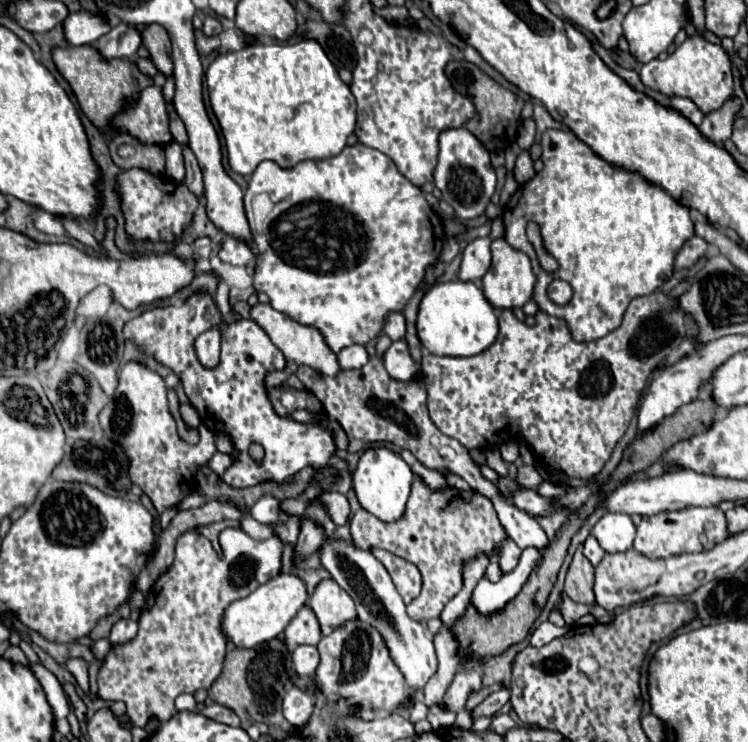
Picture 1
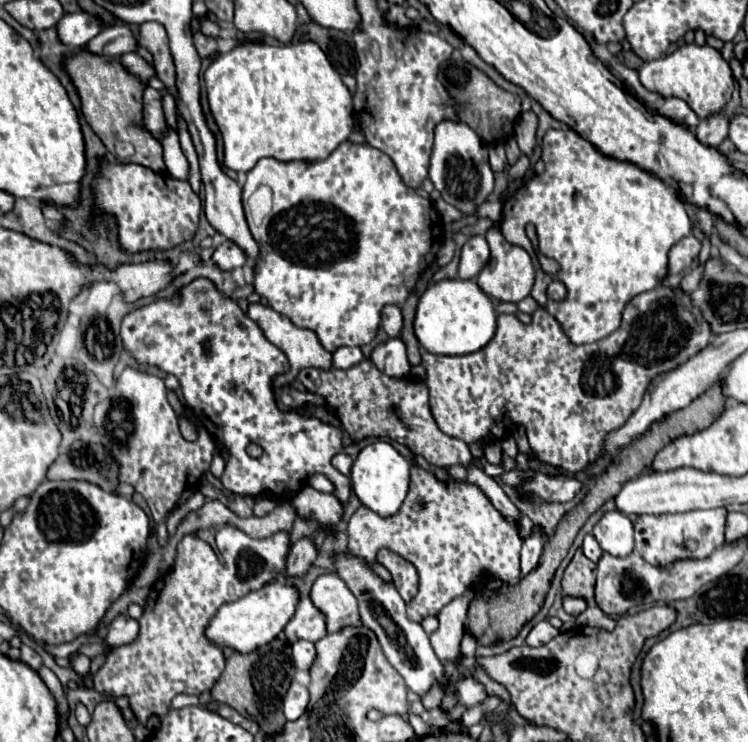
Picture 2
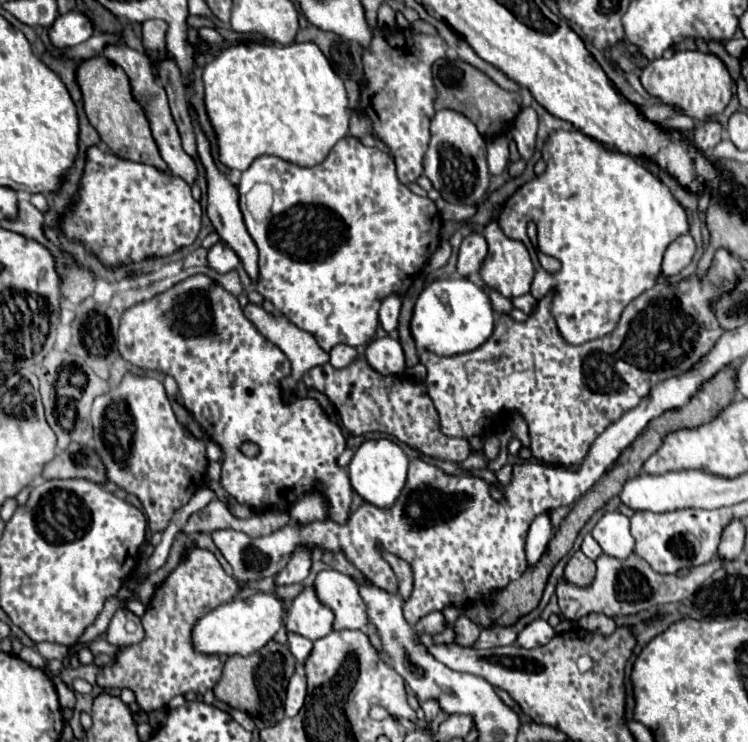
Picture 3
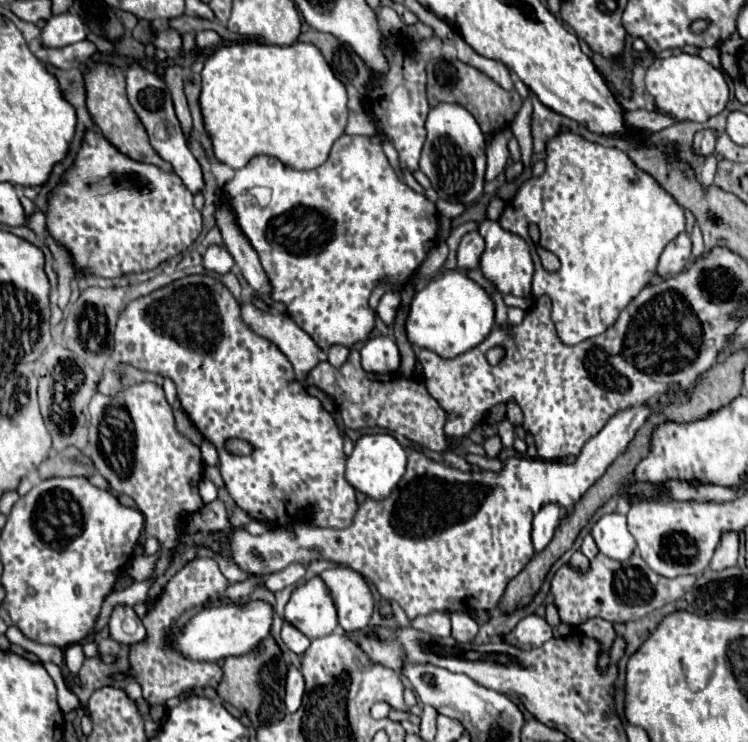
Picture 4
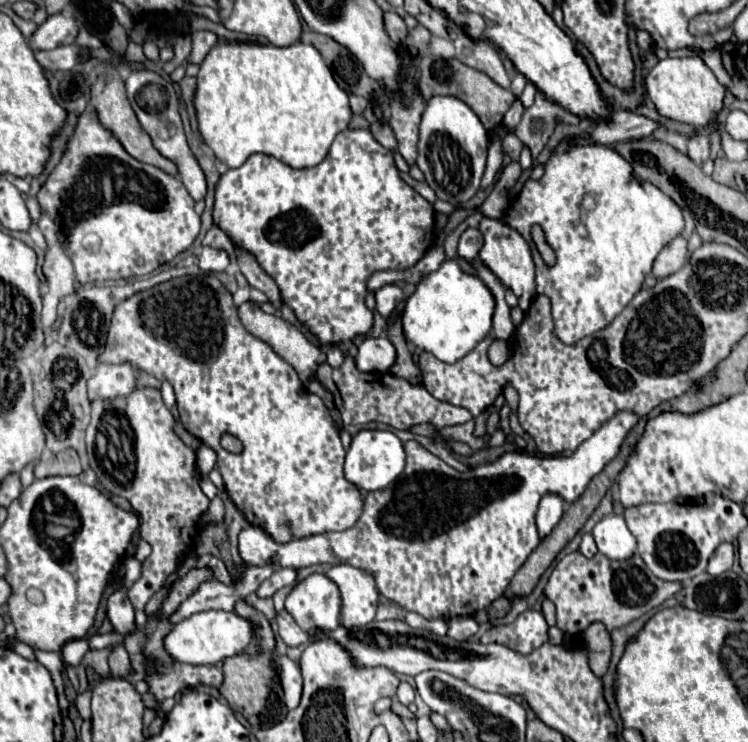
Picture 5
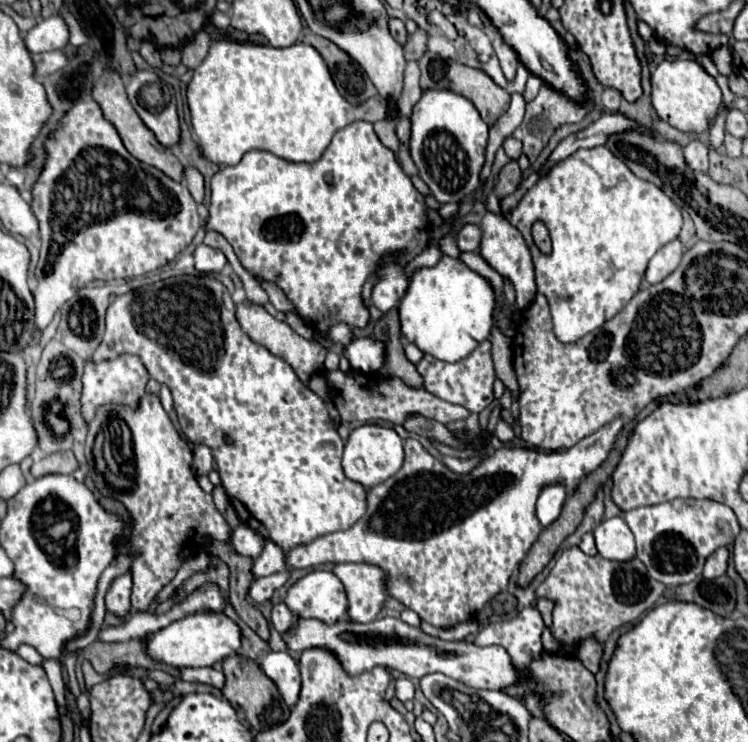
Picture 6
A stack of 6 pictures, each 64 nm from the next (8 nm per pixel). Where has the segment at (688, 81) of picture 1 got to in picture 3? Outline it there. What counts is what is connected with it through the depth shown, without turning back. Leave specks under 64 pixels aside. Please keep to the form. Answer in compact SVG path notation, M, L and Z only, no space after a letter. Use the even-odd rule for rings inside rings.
M684 50L676 52L672 58L658 58L652 60L640 76L642 86L656 98L660 98L666 104L672 104L680 110L684 110L694 120L708 120L716 114L720 114L732 96L732 78L726 68L726 64L712 52L700 52L700 50Z

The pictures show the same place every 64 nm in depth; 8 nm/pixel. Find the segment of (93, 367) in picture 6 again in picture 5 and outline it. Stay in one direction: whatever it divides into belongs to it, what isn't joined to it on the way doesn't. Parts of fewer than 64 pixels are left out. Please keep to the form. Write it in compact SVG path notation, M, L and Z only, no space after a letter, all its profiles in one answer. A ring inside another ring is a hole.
M100 364L88 382L90 400L116 398L130 394L136 388L138 370L130 364Z

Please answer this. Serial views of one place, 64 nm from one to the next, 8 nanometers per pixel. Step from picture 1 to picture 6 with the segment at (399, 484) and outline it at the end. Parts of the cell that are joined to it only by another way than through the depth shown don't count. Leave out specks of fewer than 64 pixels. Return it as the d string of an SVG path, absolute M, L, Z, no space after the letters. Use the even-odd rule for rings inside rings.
M358 426L356 430L352 430L346 448L344 448L344 456L342 456L342 468L344 474L362 484L364 488L372 488L376 484L382 484L384 480L388 480L388 476L394 476L400 470L400 464L404 462L404 450L402 450L402 438L392 430L392 428L382 428L382 426Z

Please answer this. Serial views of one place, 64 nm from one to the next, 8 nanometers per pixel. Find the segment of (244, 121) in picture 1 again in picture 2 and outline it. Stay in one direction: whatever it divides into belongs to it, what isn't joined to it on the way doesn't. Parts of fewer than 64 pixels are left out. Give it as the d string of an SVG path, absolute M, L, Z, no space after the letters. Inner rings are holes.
M246 42L236 46L232 52L228 54L220 54L204 72L204 80L206 80L206 90L208 90L208 104L210 110L214 114L214 120L220 128L222 140L224 140L224 164L234 170L234 172L250 172L256 162L260 158L276 158L280 162L294 162L294 160L326 160L342 142L346 142L346 138L350 136L350 132L354 130L354 106L352 106L352 94L350 90L344 86L340 74L332 68L330 60L324 56L322 48L316 42L300 42L300 44L278 44L278 46L270 46L270 44L258 44L258 42Z

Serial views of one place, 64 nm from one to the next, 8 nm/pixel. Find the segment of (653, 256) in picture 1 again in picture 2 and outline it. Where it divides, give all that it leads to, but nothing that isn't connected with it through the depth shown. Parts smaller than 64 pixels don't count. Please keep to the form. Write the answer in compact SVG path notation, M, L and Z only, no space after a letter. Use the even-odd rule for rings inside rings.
M548 130L542 140L542 160L546 170L530 178L512 198L504 202L500 232L510 244L522 246L528 252L528 236L524 228L528 222L538 228L540 252L560 264L556 280L566 284L568 296L558 306L548 300L546 286L554 278L536 268L532 298L562 324L566 336L574 344L596 342L620 326L622 312L634 296L662 284L668 276L668 252L672 244L692 234L692 222L682 200L660 178L630 162L618 162L602 156L590 142L572 130Z

